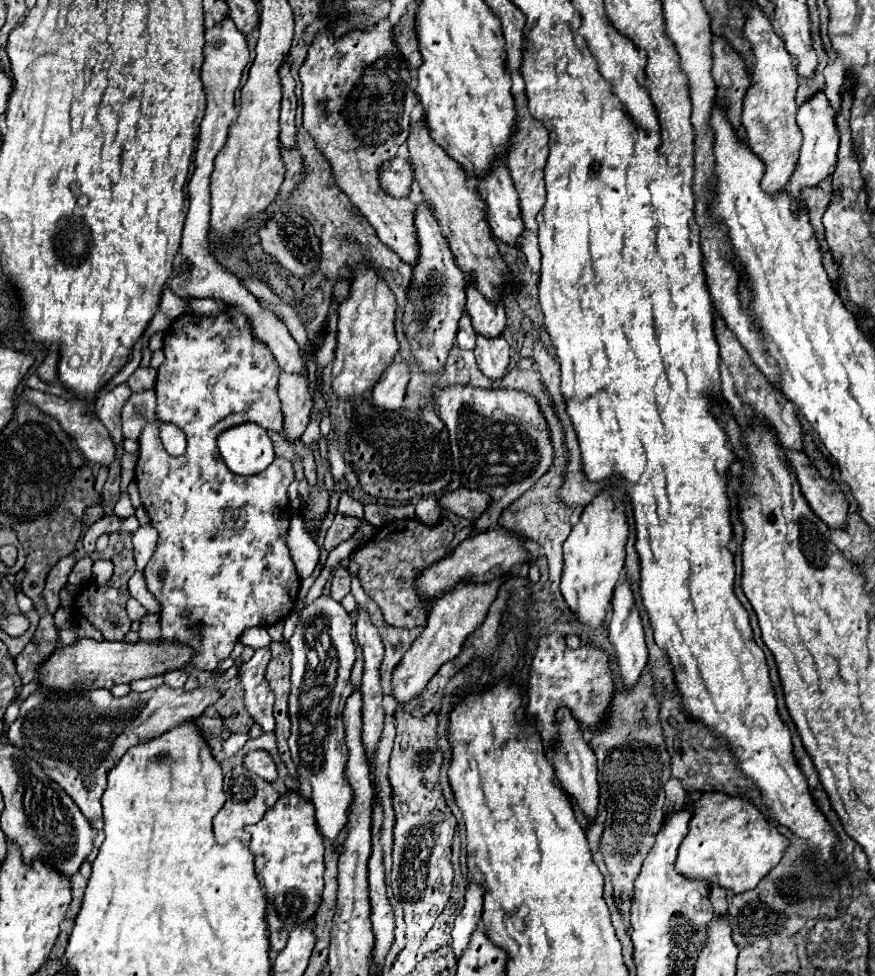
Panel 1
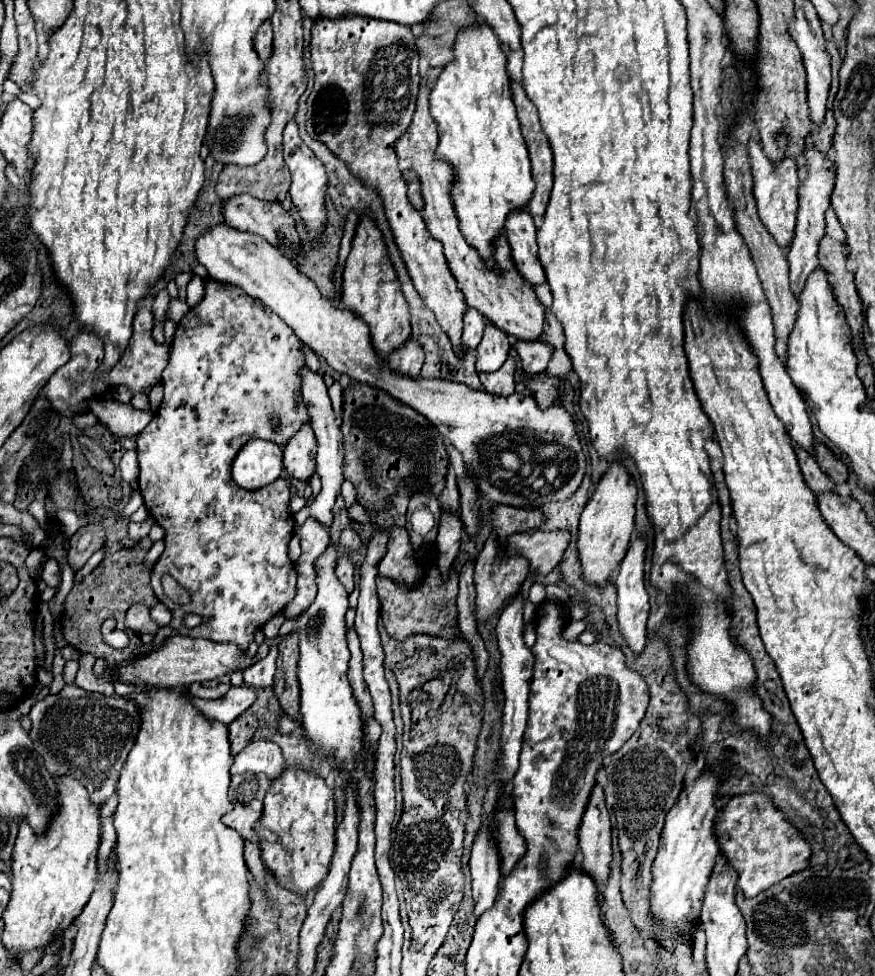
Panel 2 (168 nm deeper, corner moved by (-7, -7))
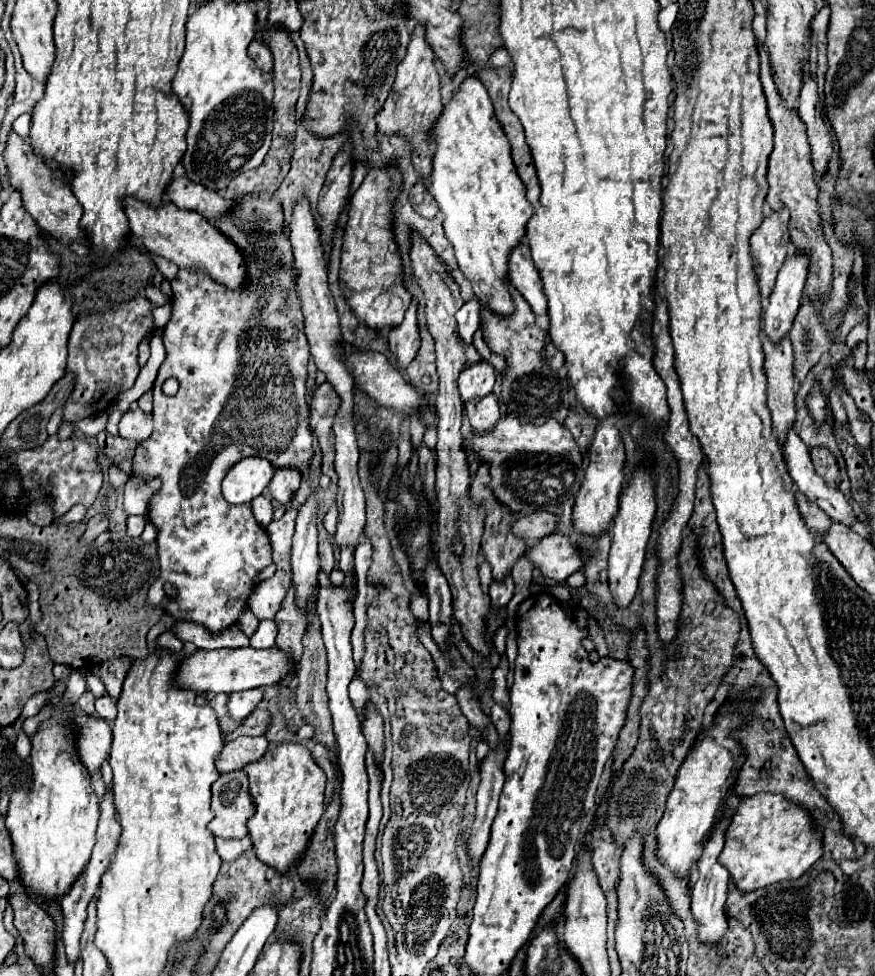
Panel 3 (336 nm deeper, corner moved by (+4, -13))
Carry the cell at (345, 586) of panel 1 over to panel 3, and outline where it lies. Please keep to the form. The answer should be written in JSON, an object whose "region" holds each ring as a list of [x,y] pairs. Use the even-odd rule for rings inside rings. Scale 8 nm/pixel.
{"region":[[[320,540],[320,564],[326,576],[330,576],[334,568],[334,546],[328,540]]]}

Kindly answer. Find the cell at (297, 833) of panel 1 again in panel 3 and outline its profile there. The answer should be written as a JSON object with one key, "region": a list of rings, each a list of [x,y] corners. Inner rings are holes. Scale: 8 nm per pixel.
{"region":[[[294,742],[270,744],[268,754],[264,754],[260,762],[248,764],[244,770],[256,806],[256,814],[246,824],[254,842],[254,852],[260,862],[286,874],[302,862],[312,834],[324,814],[326,776],[314,762],[310,750]]]}

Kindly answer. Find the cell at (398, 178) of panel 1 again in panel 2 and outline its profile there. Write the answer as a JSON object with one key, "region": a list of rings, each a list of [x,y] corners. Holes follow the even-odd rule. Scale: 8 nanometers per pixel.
{"region":[[[413,180],[413,182],[409,182],[409,200],[411,200],[411,204],[413,204],[417,210],[421,210],[421,208],[423,208],[421,184],[419,184],[419,180]]]}

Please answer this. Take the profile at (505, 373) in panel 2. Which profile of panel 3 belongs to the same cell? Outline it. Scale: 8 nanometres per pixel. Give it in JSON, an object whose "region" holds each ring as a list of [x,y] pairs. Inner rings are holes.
{"region":[[[486,394],[482,398],[474,398],[466,404],[466,412],[474,432],[488,430],[500,418],[500,404],[496,394]]]}

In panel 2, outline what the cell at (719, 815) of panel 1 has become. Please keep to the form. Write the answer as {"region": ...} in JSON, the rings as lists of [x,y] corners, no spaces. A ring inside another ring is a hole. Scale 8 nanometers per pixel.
{"region":[[[763,792],[733,796],[721,810],[721,822],[715,826],[715,834],[727,862],[737,870],[737,886],[747,898],[753,898],[783,878],[807,868],[811,858],[809,842]]]}

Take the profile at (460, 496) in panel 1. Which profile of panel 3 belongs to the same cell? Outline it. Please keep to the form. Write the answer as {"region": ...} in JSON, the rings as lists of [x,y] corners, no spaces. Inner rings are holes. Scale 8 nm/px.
{"region":[[[538,510],[538,512],[524,514],[522,518],[518,518],[512,526],[512,532],[518,538],[522,538],[528,546],[532,546],[538,538],[552,534],[554,526],[556,526],[556,514],[546,512],[546,510]]]}

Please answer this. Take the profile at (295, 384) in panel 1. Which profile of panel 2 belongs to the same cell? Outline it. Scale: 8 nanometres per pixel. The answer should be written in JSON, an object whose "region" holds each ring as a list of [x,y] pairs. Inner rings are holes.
{"region":[[[305,424],[285,446],[283,450],[283,466],[291,478],[301,482],[309,482],[315,474],[315,452],[317,442],[309,424]]]}

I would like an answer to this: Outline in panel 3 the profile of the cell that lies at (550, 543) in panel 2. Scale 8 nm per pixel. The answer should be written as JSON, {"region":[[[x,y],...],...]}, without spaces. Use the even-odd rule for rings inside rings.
{"region":[[[548,534],[526,550],[526,558],[548,580],[564,582],[572,572],[580,570],[584,558],[574,550],[562,534]]]}

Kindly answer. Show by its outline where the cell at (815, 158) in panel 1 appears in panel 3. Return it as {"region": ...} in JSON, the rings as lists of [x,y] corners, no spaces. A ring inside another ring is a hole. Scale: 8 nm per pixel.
{"region":[[[794,252],[786,258],[784,266],[778,272],[774,290],[770,294],[770,304],[764,314],[764,332],[776,342],[788,334],[794,316],[798,312],[804,282],[808,278],[808,256],[802,252]]]}

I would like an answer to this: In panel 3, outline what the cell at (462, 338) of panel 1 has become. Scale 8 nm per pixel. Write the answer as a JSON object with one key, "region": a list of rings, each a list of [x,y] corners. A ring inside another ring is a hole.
{"region":[[[476,298],[468,300],[456,312],[456,322],[458,322],[458,334],[464,340],[464,344],[472,344],[472,336],[480,328],[480,302]]]}

